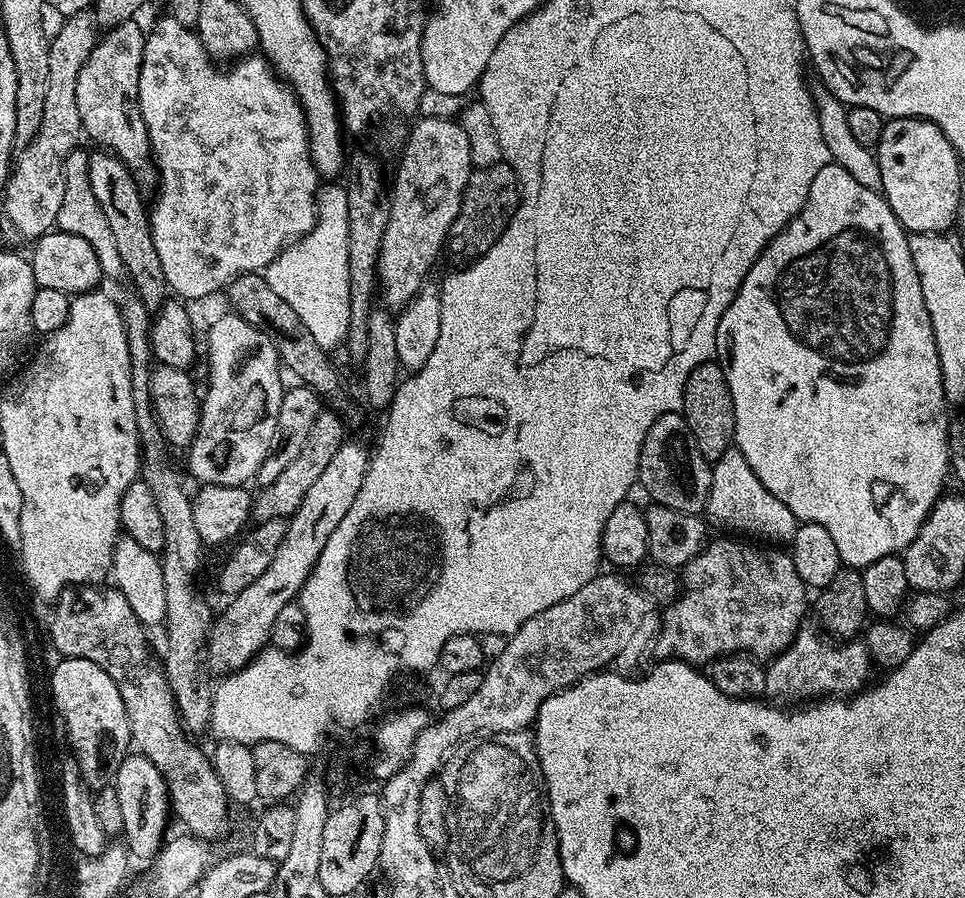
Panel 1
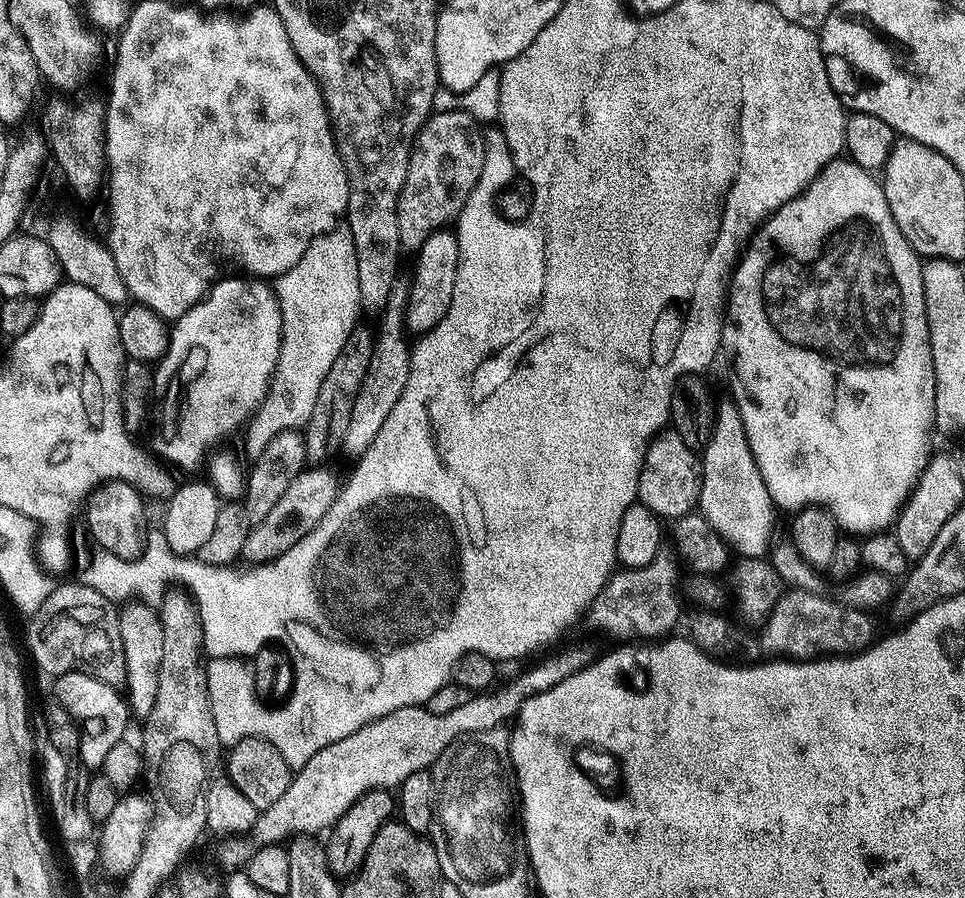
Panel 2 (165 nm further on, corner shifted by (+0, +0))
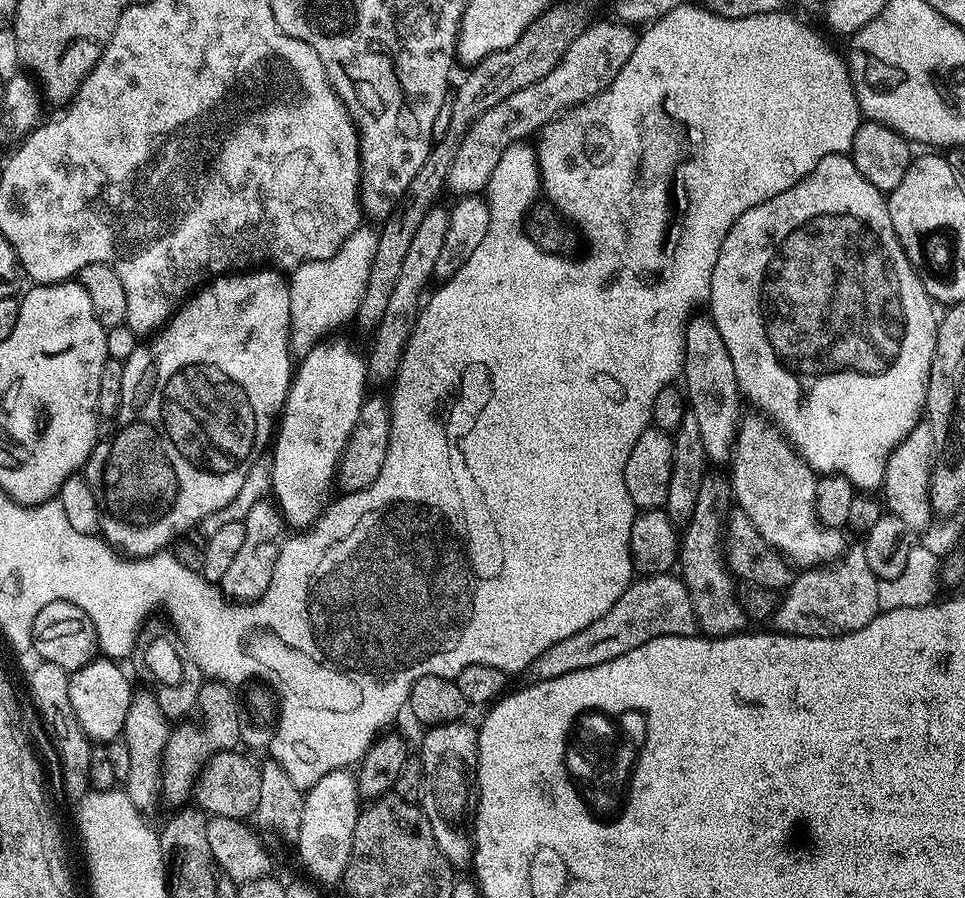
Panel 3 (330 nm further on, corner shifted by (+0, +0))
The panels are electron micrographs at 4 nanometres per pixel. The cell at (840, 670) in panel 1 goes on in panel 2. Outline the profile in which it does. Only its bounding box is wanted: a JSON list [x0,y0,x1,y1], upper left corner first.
[758,590,873,660]

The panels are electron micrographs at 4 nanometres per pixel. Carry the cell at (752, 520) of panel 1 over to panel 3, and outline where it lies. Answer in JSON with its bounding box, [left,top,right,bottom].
[682,314,742,465]

